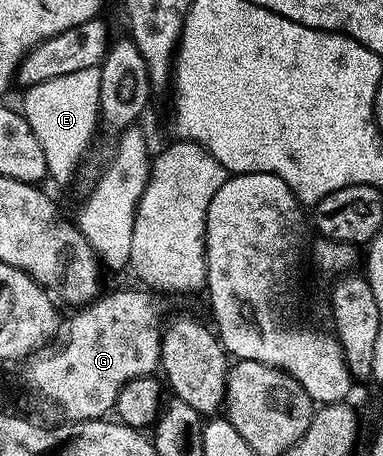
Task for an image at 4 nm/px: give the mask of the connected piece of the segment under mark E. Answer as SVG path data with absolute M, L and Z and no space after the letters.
M91 68L48 79L23 93L21 111L46 156L49 179L60 186L75 179L84 154L93 145L94 140L88 137L88 132L95 136L98 132L99 91L97 69Z

